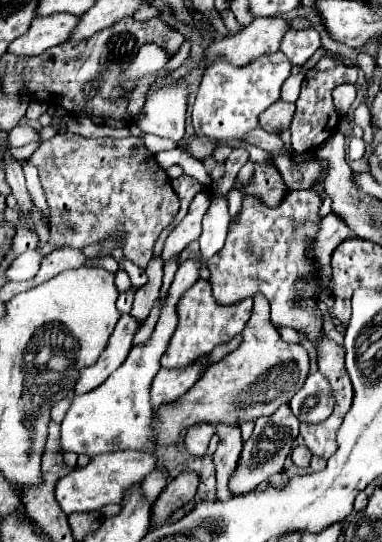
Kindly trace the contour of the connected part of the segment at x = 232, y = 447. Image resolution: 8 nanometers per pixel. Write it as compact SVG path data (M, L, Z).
M217 423L217 435L219 435L219 447L213 455L215 467L217 467L217 499L229 499L227 481L233 473L233 467L237 467L237 455L241 453L241 431L239 425L225 425Z

